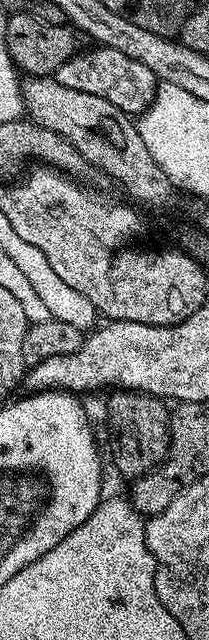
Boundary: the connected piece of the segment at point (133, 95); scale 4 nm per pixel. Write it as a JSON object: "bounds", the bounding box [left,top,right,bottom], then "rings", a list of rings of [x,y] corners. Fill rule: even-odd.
{"bounds":[54,45,157,116],"rings":[[[96,45],[95,50],[84,49],[73,55],[61,68],[54,72],[54,78],[65,88],[73,88],[73,92],[85,92],[89,96],[101,96],[101,100],[109,100],[121,112],[138,116],[148,110],[155,99],[157,79],[155,74],[141,64],[141,60],[132,60],[125,52],[117,52],[117,48]]]}

